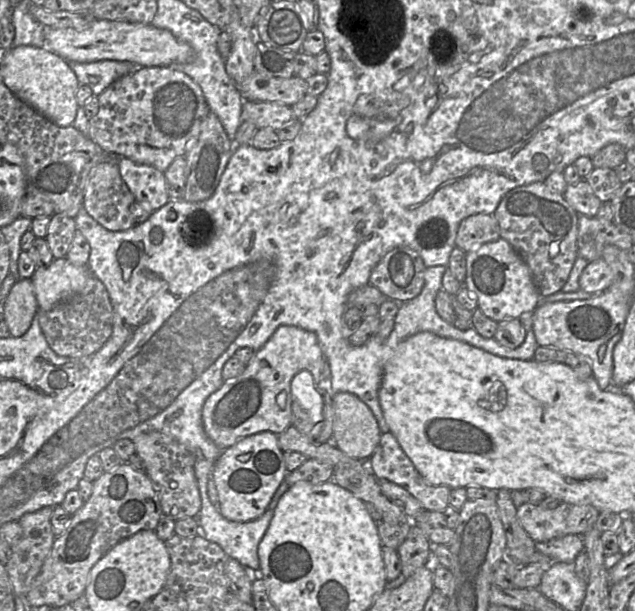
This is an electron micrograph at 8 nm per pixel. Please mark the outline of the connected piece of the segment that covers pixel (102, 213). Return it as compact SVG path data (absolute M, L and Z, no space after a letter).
M101 162L91 169L85 184L83 207L100 225L110 231L124 231L135 226L130 213L134 202L135 197L122 179L117 163Z

